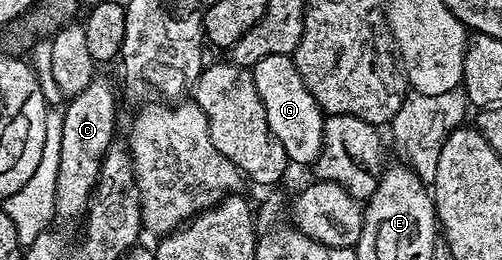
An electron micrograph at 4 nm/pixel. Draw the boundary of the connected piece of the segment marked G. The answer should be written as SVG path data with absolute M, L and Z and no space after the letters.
M271 54L271 58L263 58L263 62L253 65L251 71L263 110L267 110L267 126L271 126L271 134L279 138L290 162L311 166L319 158L325 116L315 98L311 98L311 90L303 86L303 78L299 78L299 70L295 70L292 56Z

